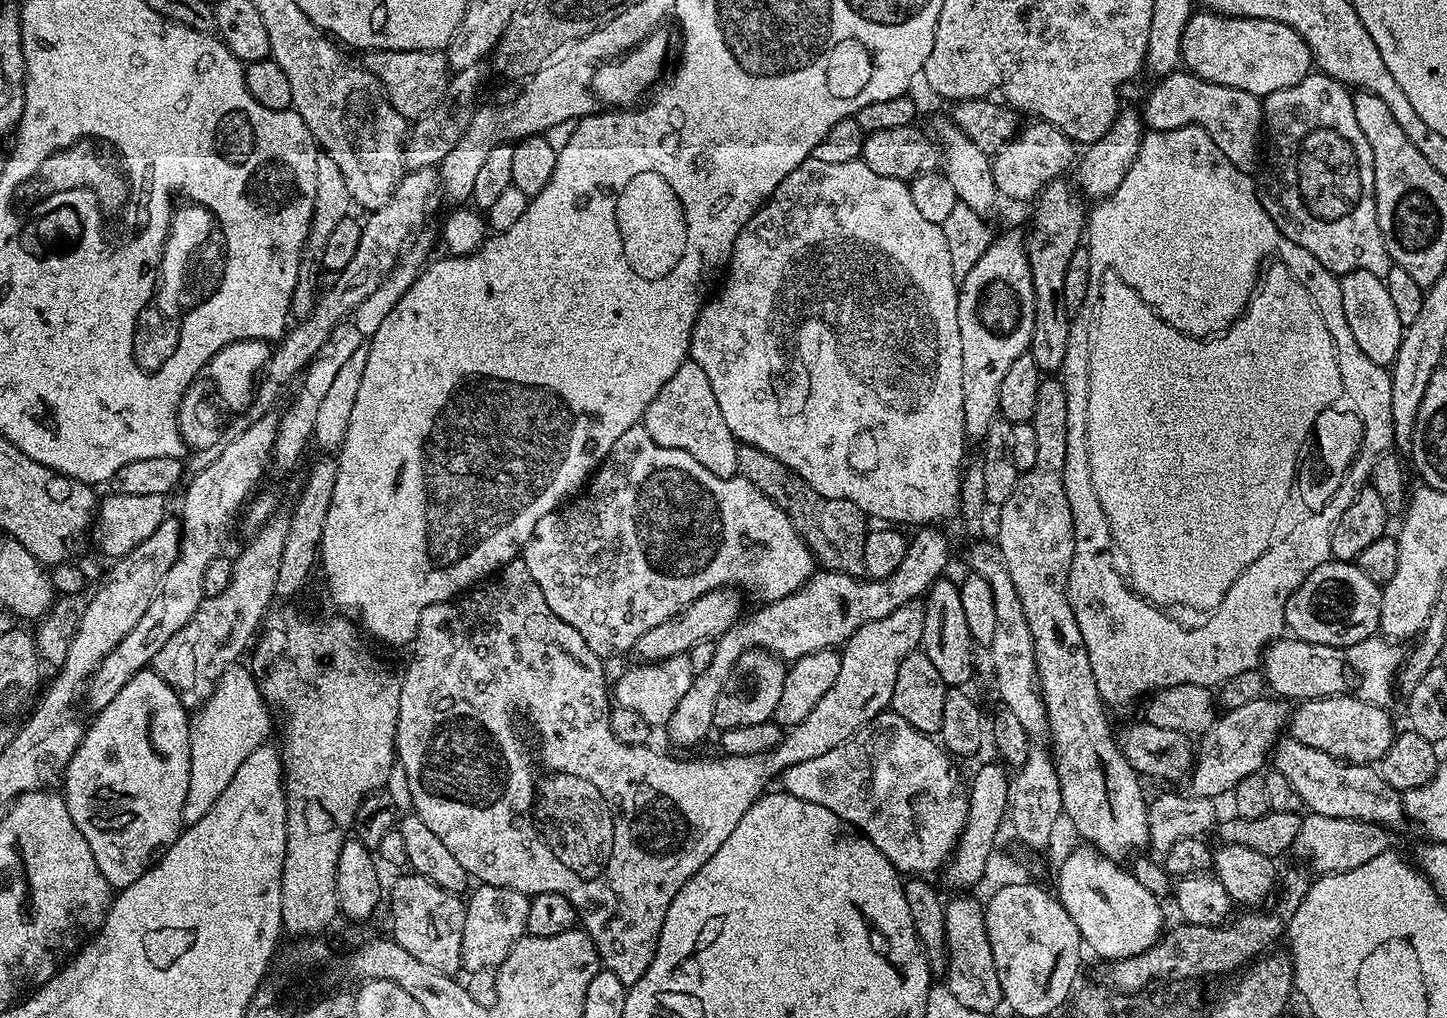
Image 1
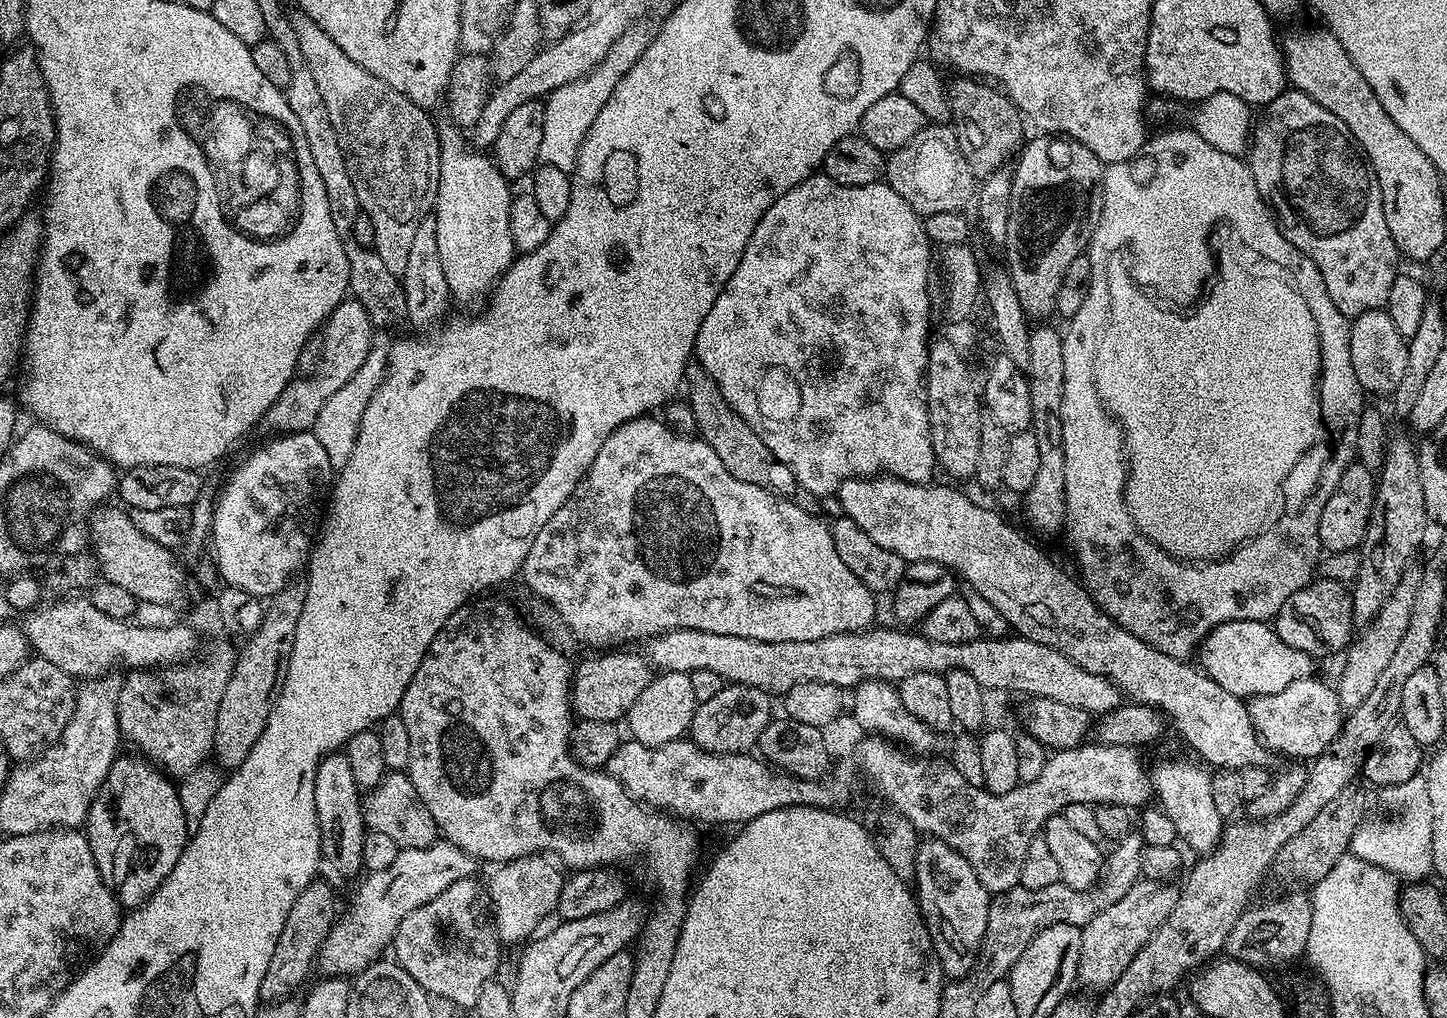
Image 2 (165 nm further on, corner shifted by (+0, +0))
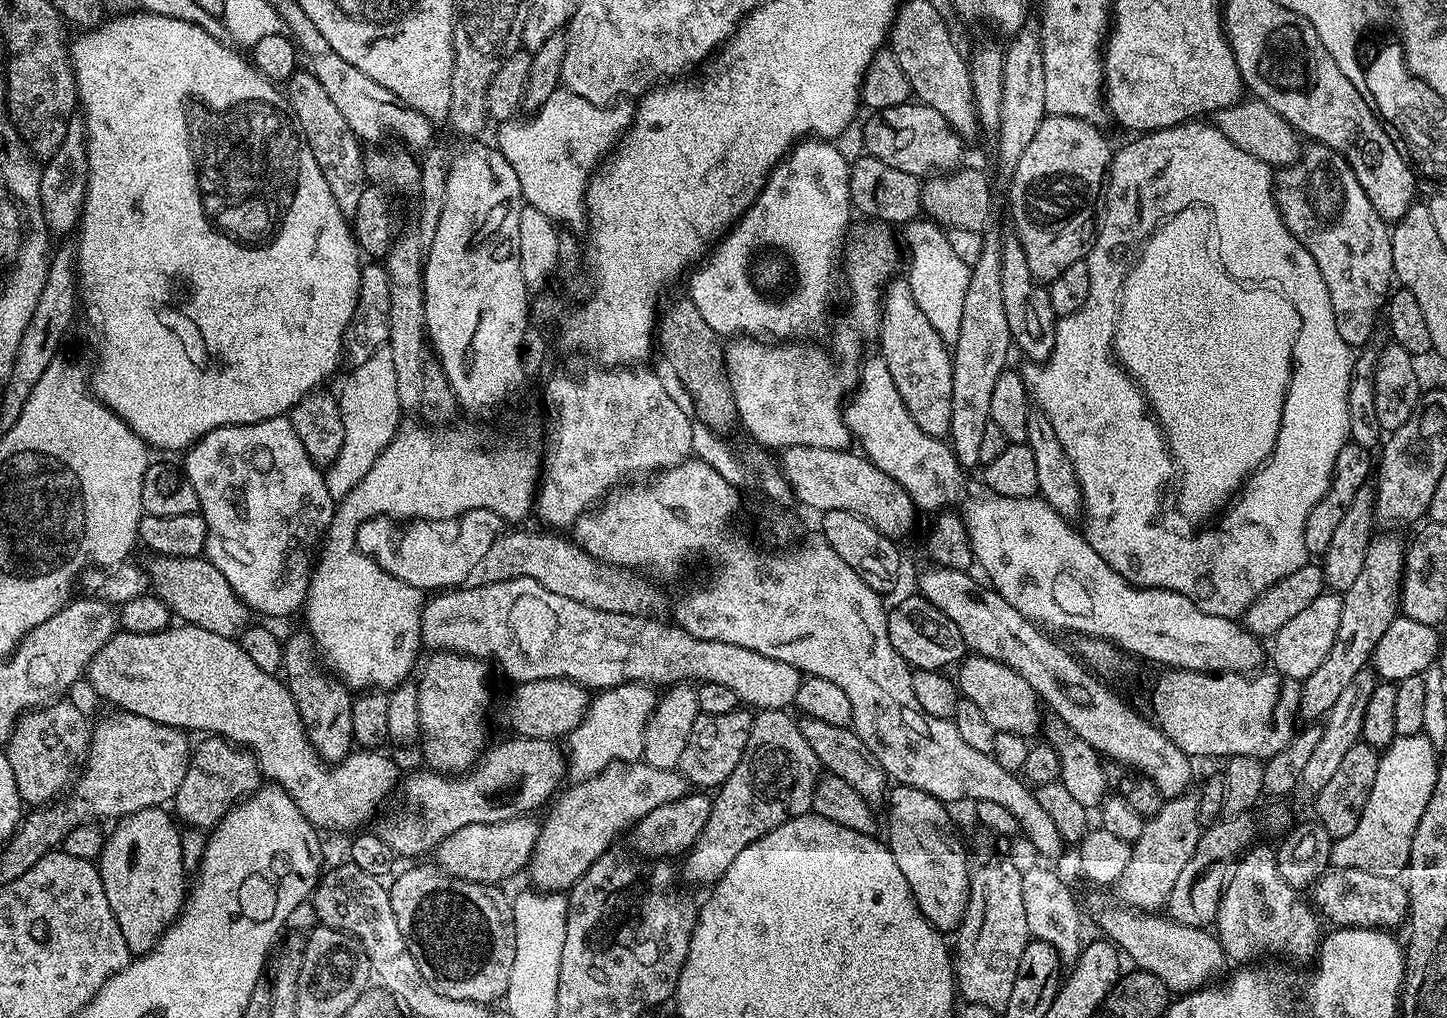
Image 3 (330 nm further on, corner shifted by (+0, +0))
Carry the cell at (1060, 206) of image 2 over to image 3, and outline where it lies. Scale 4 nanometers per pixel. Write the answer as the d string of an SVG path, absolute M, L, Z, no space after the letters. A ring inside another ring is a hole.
M1045 115L1042 126L1038 126L1030 146L1022 150L1018 166L1010 173L1012 193L1008 200L1012 203L1012 224L1014 235L1020 240L1026 254L1030 274L1041 284L1052 283L1066 266L1087 257L1094 244L1094 233L1098 228L1098 209L1102 204L1102 193L1106 188L1108 166L1112 163L1113 149L1108 149L1108 140L1100 133L1101 129L1089 120L1069 116Z

